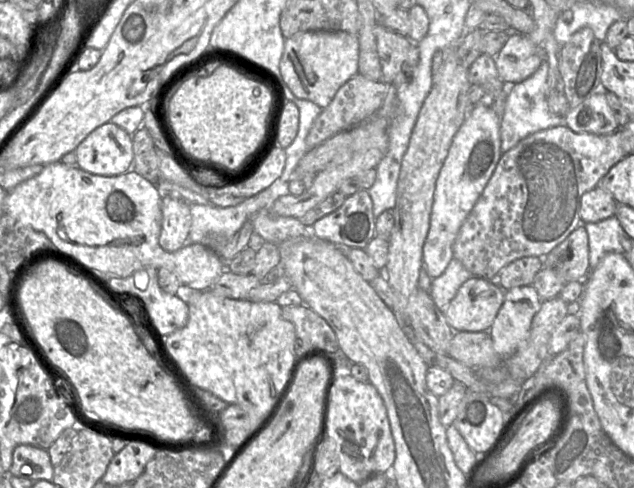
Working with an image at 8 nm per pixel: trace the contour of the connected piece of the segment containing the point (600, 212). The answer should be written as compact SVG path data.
M600 187L583 194L580 200L582 223L596 223L614 216L617 202L613 196Z

